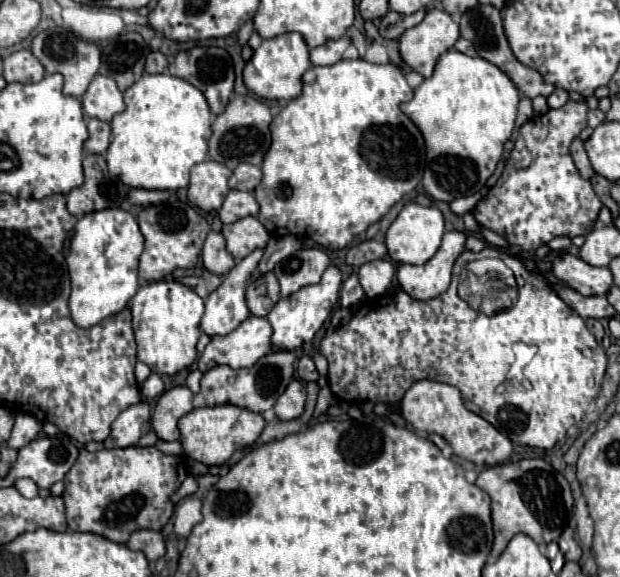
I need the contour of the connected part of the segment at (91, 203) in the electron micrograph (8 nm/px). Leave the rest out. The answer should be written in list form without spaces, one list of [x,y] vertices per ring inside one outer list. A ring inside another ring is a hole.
[[[87,154],[83,160],[85,182],[81,188],[73,188],[67,194],[67,210],[81,218],[93,210],[121,208],[127,200],[129,188],[113,178],[107,170],[107,162],[101,154]]]

